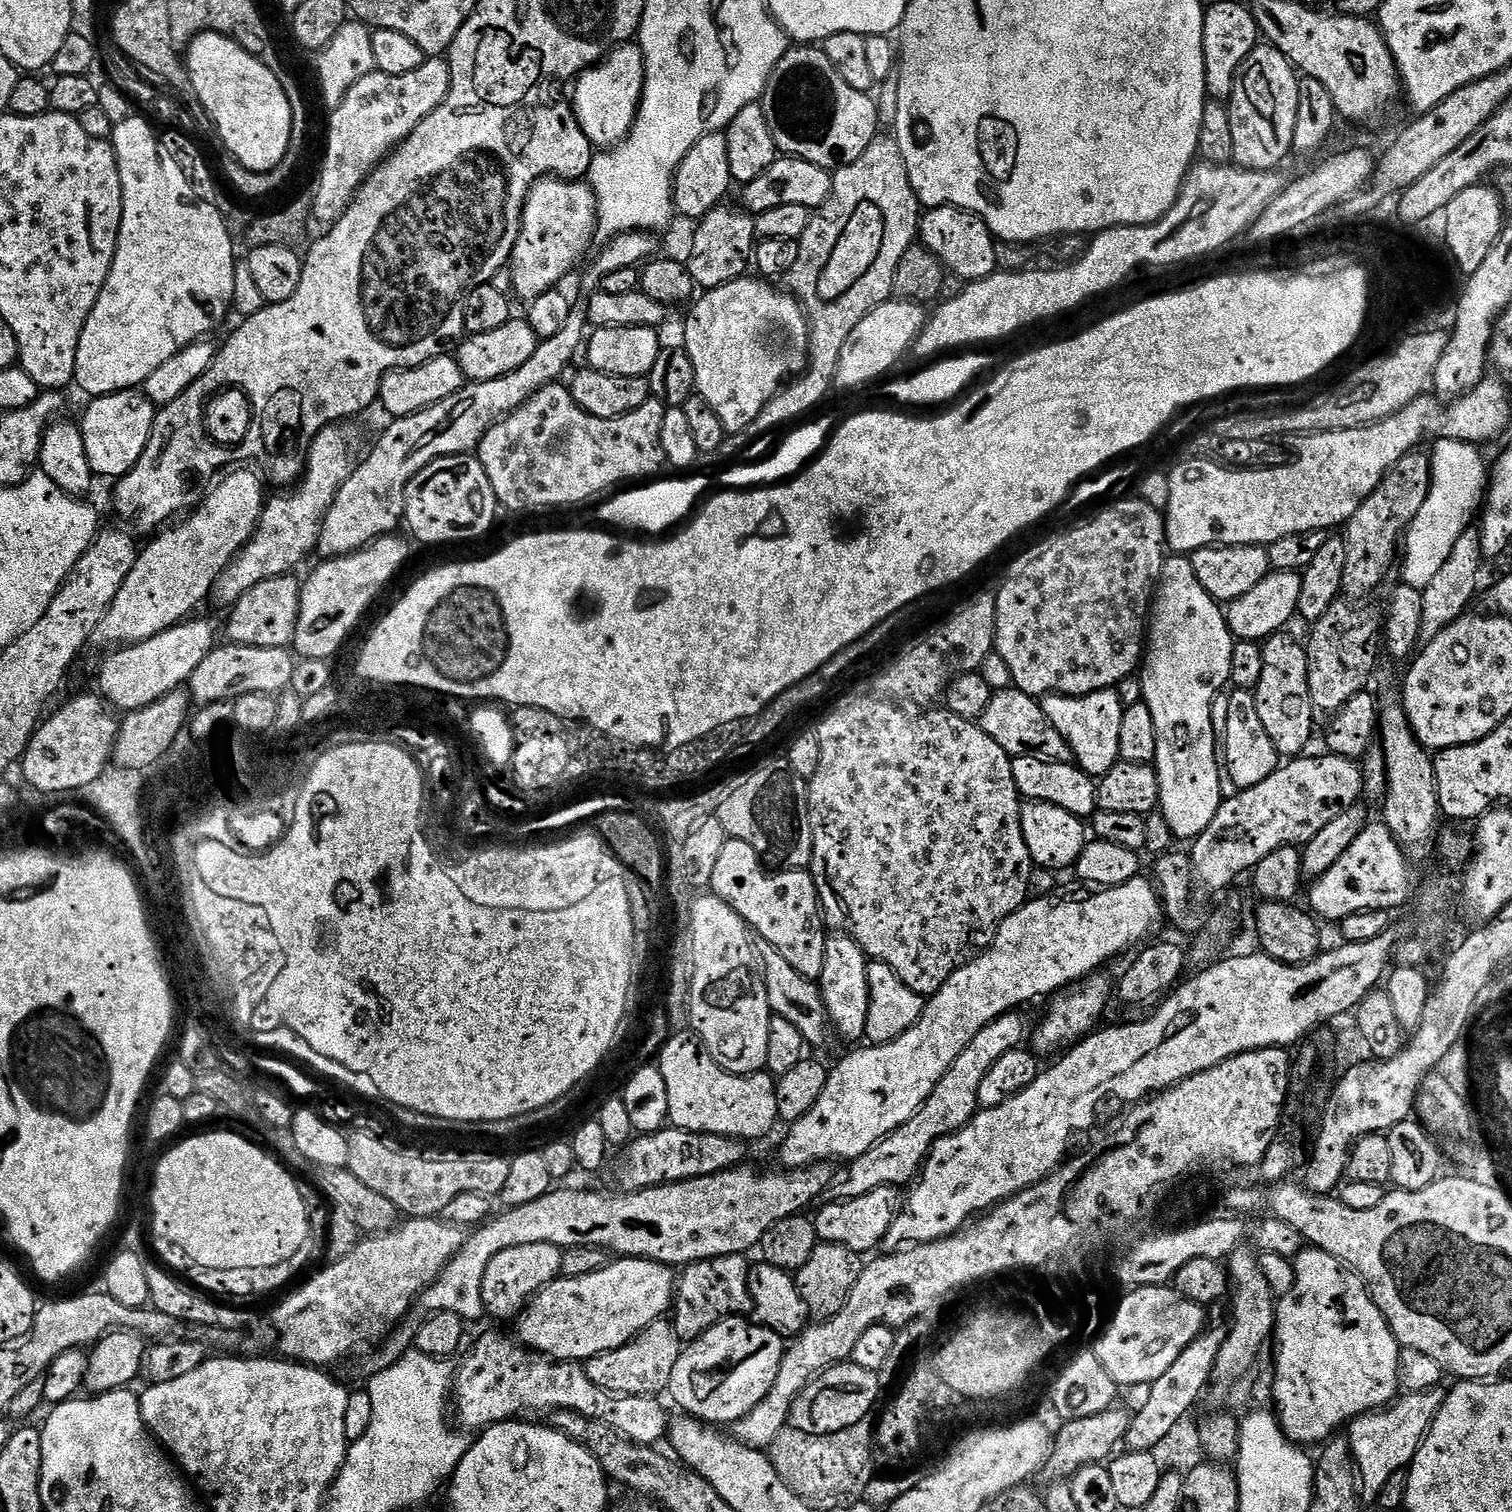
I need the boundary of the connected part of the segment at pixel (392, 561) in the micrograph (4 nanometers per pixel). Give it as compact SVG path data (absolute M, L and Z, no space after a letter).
M389 534L373 540L372 543L351 552L349 556L333 556L321 559L320 565L308 576L308 581L303 581L300 589L300 613L296 615L296 626L292 634L292 644L295 651L303 659L318 659L327 661L330 656L344 644L344 639L356 628L360 615L372 604L372 599L391 582L396 576L396 571L404 564L408 556L408 548L399 540L399 535Z

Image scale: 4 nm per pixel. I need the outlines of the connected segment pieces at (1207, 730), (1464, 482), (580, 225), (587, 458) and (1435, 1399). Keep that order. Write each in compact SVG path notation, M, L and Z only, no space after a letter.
M1172 554L1162 566L1160 580L1150 605L1146 625L1146 647L1142 667L1138 675L1142 682L1142 703L1154 718L1156 735L1156 758L1154 767L1158 774L1160 803L1158 810L1166 818L1173 837L1177 841L1191 842L1202 835L1206 826L1214 822L1222 799L1220 778L1222 760L1218 755L1218 724L1212 721L1212 699L1230 681L1230 654L1234 637L1228 628L1226 612L1217 600L1198 582L1191 559L1184 554Z
M1436 440L1436 449L1430 452L1432 462L1432 485L1428 491L1426 502L1422 502L1422 510L1414 518L1414 522L1409 526L1402 541L1403 547L1408 547L1408 553L1403 553L1404 576L1403 583L1424 589L1437 576L1438 570L1446 563L1446 558L1450 557L1450 552L1454 544L1461 538L1462 534L1470 528L1470 525L1477 519L1482 505L1486 499L1486 485L1490 480L1490 472L1484 469L1484 460L1480 457L1481 449L1474 444L1468 444L1465 440Z
M559 178L536 181L524 203L520 233L514 242L511 291L516 291L524 302L553 291L559 285L556 283L583 258L597 232L596 195L591 184Z
M560 382L547 384L544 388L533 392L524 404L520 404L507 416L497 420L490 430L486 430L480 440L478 458L482 462L482 470L486 470L486 478L490 478L490 486L494 486L496 502L501 509L509 508L512 512L528 512L531 508L552 508L555 504L580 504L583 500L588 500L591 496L596 496L599 492L604 492L607 488L612 488L615 484L622 483L623 480L636 482L639 481L636 480L639 476L648 476L644 478L655 477L657 475L655 472L660 467L662 469L665 467L666 461L664 459L664 451L662 450L662 418L664 417L666 405L661 400L650 398L645 404L638 406L638 410L634 410L622 418L607 420L606 418L594 418L590 414L586 414L586 410L582 410L574 402L571 391L565 385L563 388L562 385L563 383Z
M1431 1388L1429 1392L1410 1392L1381 1408L1379 1412L1368 1412L1357 1416L1346 1428L1346 1439L1352 1447L1352 1463L1358 1473L1358 1484L1372 1498L1379 1497L1382 1486L1386 1486L1390 1474L1407 1469L1414 1454L1418 1454L1420 1443L1428 1428L1434 1422L1442 1406L1445 1393L1440 1388Z

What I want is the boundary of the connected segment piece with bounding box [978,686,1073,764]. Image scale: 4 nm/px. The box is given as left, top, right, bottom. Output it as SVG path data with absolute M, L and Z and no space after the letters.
M1015 686L995 689L990 704L986 706L986 710L982 710L978 723L983 732L990 734L990 738L994 738L994 742L998 742L998 746L1006 750L1008 756L1033 756L1046 762L1057 760L1060 764L1073 763L1072 751L1066 738L1062 738L1062 734L1054 730L1042 710L1040 700Z

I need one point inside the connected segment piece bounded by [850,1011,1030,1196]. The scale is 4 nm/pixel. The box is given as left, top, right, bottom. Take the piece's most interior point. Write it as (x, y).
(897, 1159)

